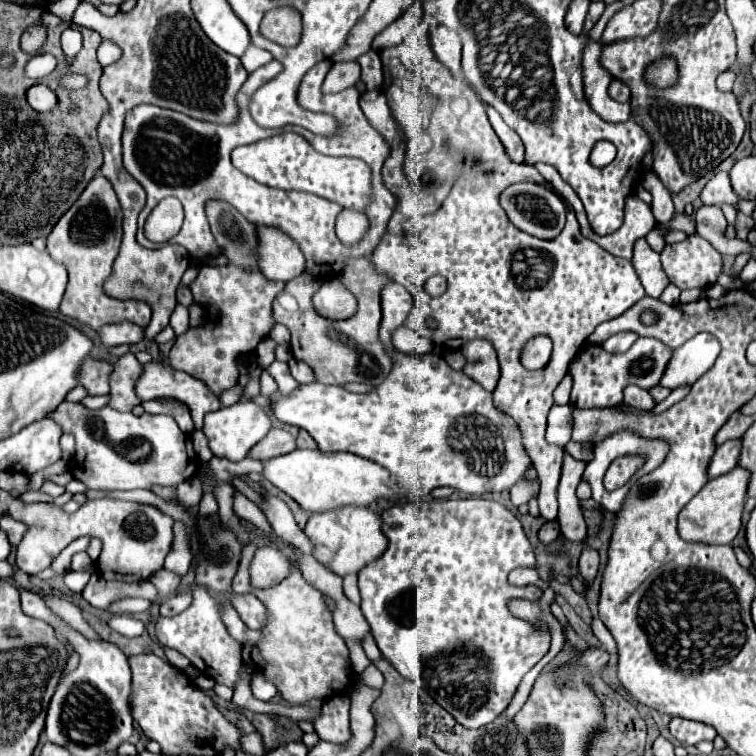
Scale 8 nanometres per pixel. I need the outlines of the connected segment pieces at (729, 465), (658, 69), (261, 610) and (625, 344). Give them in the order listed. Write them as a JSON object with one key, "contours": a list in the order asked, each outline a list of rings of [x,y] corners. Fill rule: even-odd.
{"contours":[[[[731,440],[731,442],[725,442],[723,446],[719,446],[709,460],[707,478],[711,480],[711,478],[723,476],[729,470],[733,470],[737,456],[739,456],[739,440]]],[[[665,58],[647,70],[647,78],[651,78],[655,86],[671,86],[671,82],[677,80],[677,66],[671,58]]],[[[231,594],[231,604],[233,608],[239,612],[241,620],[251,628],[251,630],[261,630],[265,618],[267,618],[267,610],[265,606],[261,606],[261,602],[255,596],[249,594]]],[[[619,332],[619,334],[613,334],[611,338],[607,338],[603,342],[603,348],[609,350],[609,352],[625,352],[629,350],[629,346],[637,340],[639,336],[635,336],[635,332]]]]}

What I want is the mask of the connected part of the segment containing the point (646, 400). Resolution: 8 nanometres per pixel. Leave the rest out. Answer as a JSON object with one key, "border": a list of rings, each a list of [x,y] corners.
{"border":[[[627,386],[625,390],[625,398],[623,402],[631,408],[637,408],[637,410],[643,410],[643,412],[649,412],[657,406],[657,402],[651,398],[651,394],[639,386]]]}

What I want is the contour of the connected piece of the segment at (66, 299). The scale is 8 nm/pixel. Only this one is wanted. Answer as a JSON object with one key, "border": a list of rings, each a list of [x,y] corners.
{"border":[[[97,172],[79,196],[79,200],[59,218],[59,222],[47,236],[47,252],[55,262],[63,264],[69,274],[67,290],[59,306],[59,312],[95,330],[103,324],[119,322],[133,322],[145,328],[151,320],[151,308],[145,302],[115,300],[103,292],[103,280],[111,274],[113,260],[117,258],[117,246],[121,242],[121,220],[123,214],[119,200],[109,182],[103,178],[103,174]]]}

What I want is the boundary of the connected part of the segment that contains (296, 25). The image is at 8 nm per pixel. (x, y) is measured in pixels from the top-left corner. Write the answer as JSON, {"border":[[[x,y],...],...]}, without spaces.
{"border":[[[291,6],[269,10],[261,22],[261,34],[281,46],[299,44],[301,14]]]}

